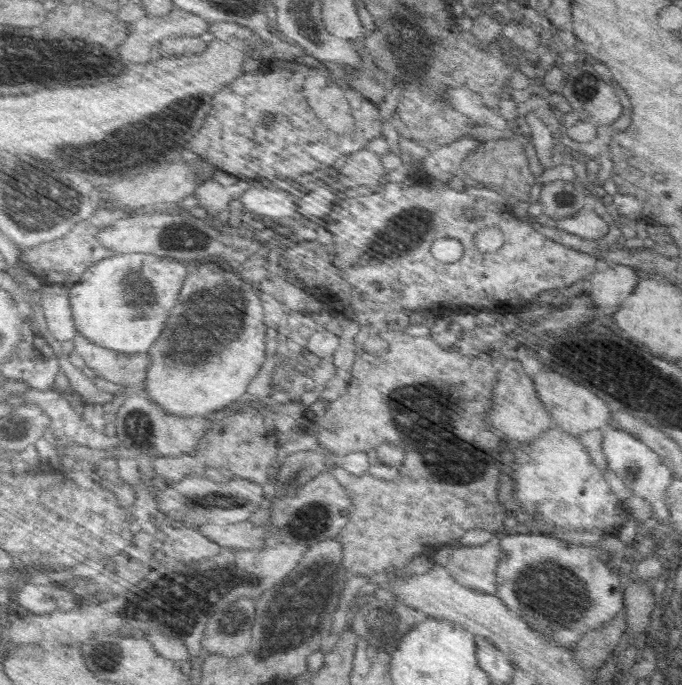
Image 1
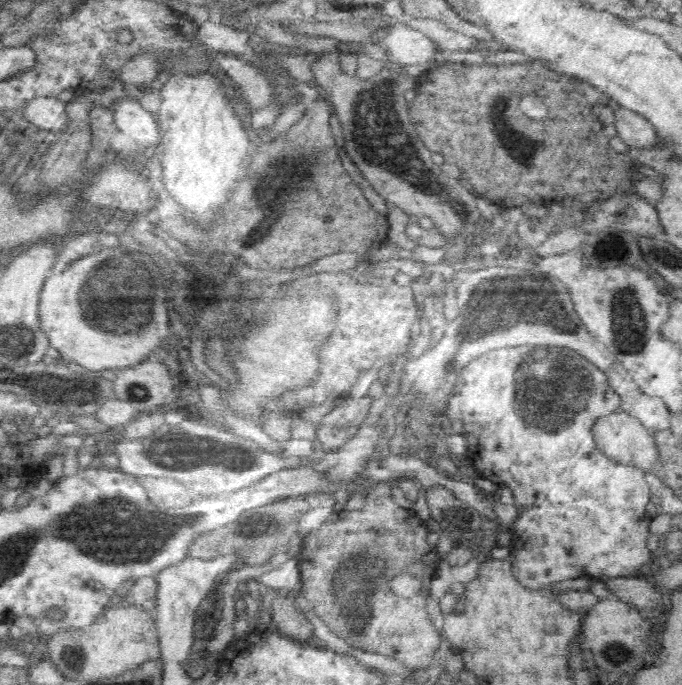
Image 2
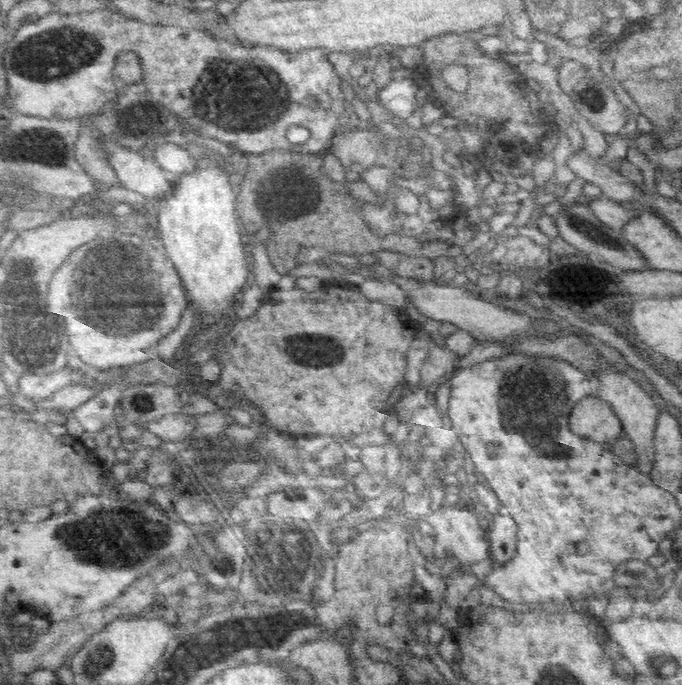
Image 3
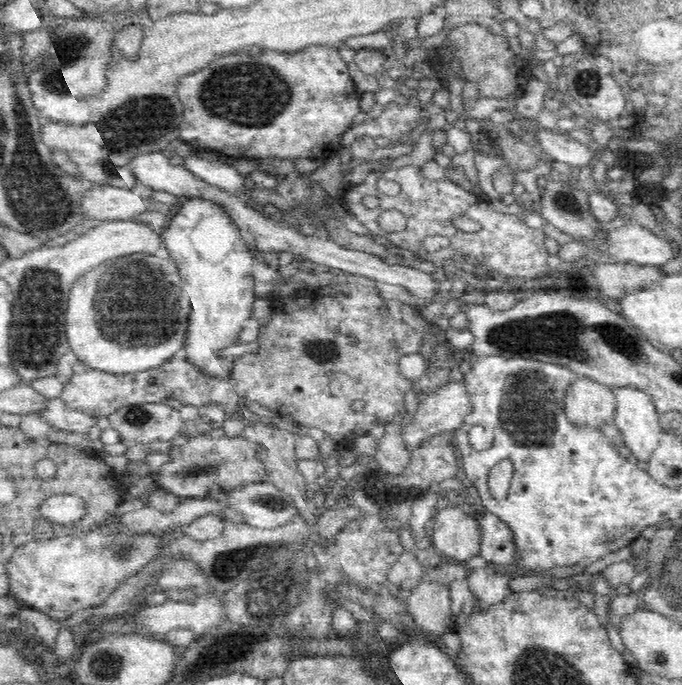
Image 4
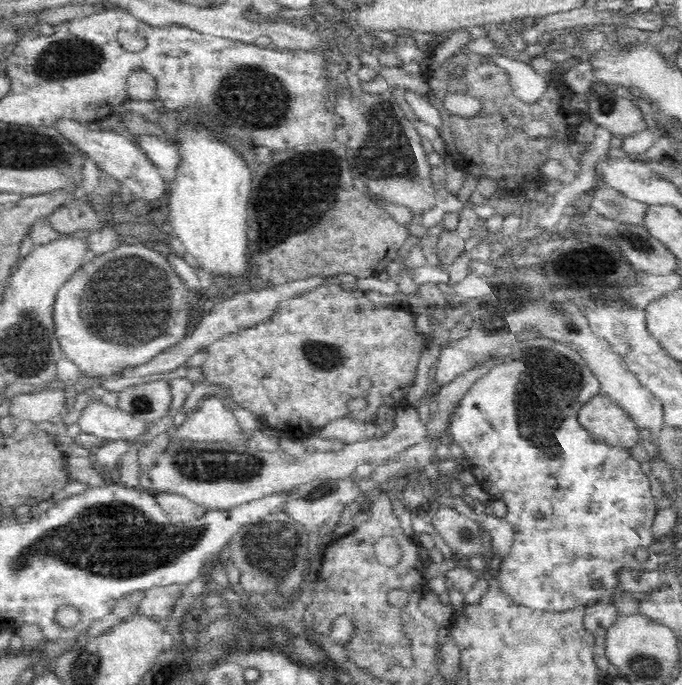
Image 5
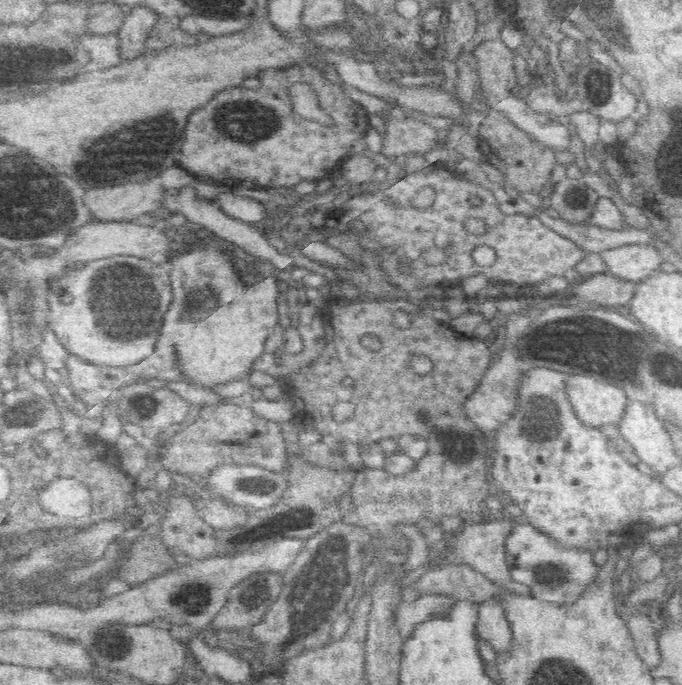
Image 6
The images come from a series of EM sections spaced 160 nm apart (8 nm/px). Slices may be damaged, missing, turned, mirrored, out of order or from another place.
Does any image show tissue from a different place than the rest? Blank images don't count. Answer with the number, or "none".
none

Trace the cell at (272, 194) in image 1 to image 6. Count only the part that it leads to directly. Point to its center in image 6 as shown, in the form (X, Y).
(242, 209)

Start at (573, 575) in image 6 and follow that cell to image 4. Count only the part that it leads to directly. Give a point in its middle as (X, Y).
(496, 544)

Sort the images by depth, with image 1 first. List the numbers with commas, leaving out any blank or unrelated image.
1, 6, 4, 3, 5, 2

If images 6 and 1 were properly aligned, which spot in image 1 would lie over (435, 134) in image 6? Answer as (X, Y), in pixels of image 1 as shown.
(445, 125)

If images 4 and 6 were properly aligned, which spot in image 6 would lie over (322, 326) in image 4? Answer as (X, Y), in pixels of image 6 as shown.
(339, 329)

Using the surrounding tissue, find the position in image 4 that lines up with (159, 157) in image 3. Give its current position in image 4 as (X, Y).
(161, 148)

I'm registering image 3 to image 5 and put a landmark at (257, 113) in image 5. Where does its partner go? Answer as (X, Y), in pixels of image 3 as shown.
(243, 101)

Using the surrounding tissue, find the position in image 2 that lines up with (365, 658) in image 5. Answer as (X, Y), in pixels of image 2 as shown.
(360, 649)

